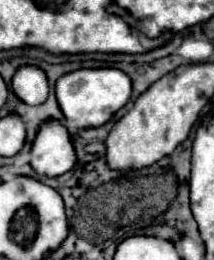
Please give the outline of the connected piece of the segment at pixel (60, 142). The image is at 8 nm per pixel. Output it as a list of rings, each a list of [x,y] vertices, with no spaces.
[[[45,122],[31,148],[31,168],[43,176],[61,176],[77,162],[69,132],[61,122]]]

